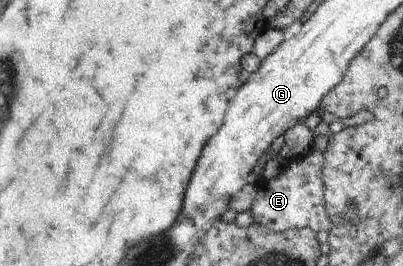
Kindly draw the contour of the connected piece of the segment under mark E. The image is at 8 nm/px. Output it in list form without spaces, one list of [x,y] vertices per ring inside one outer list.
[[[313,148],[307,156],[289,162],[277,178],[259,184],[250,208],[254,222],[282,233],[296,228],[310,228],[313,232],[329,230],[332,223],[324,203],[323,161],[323,153]]]

